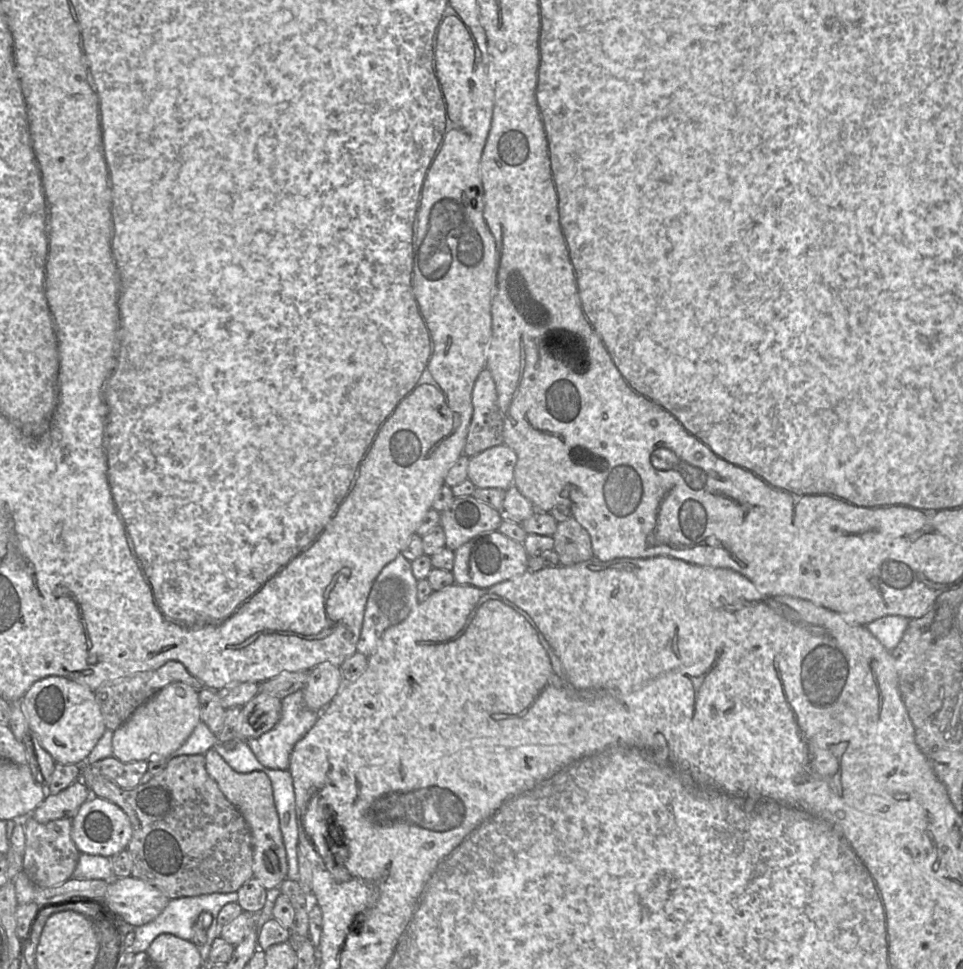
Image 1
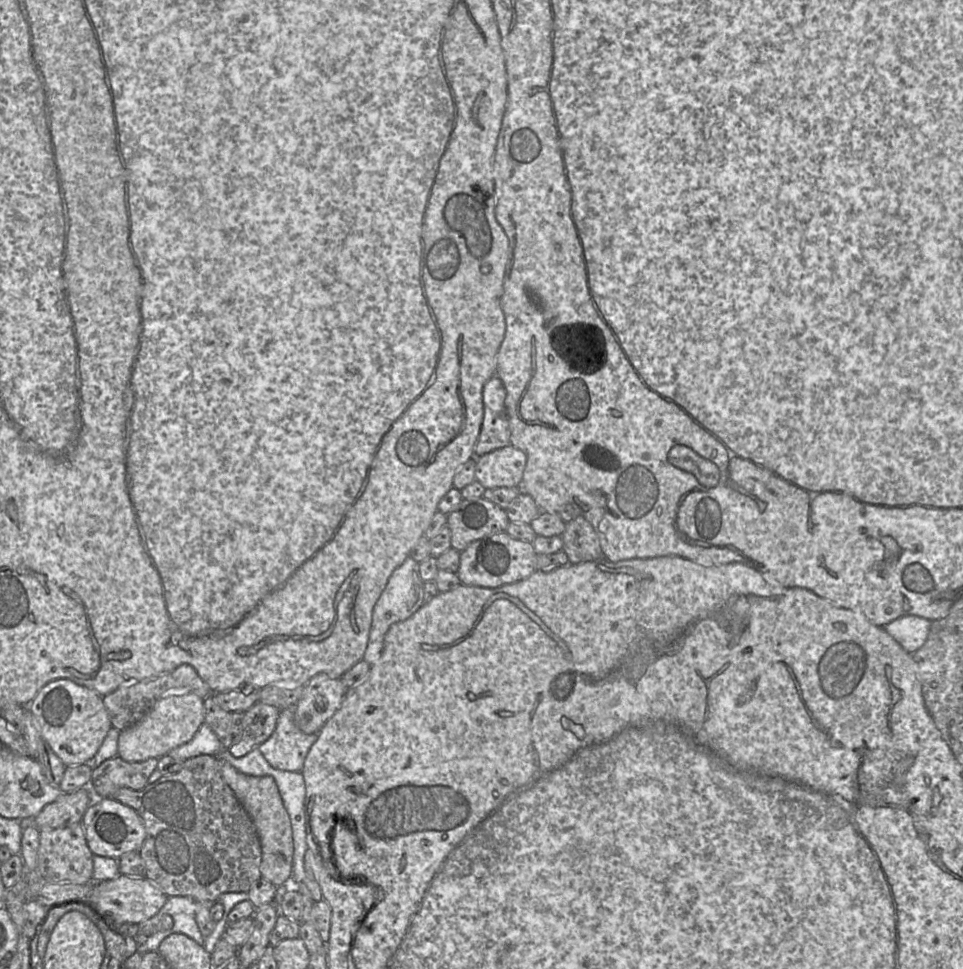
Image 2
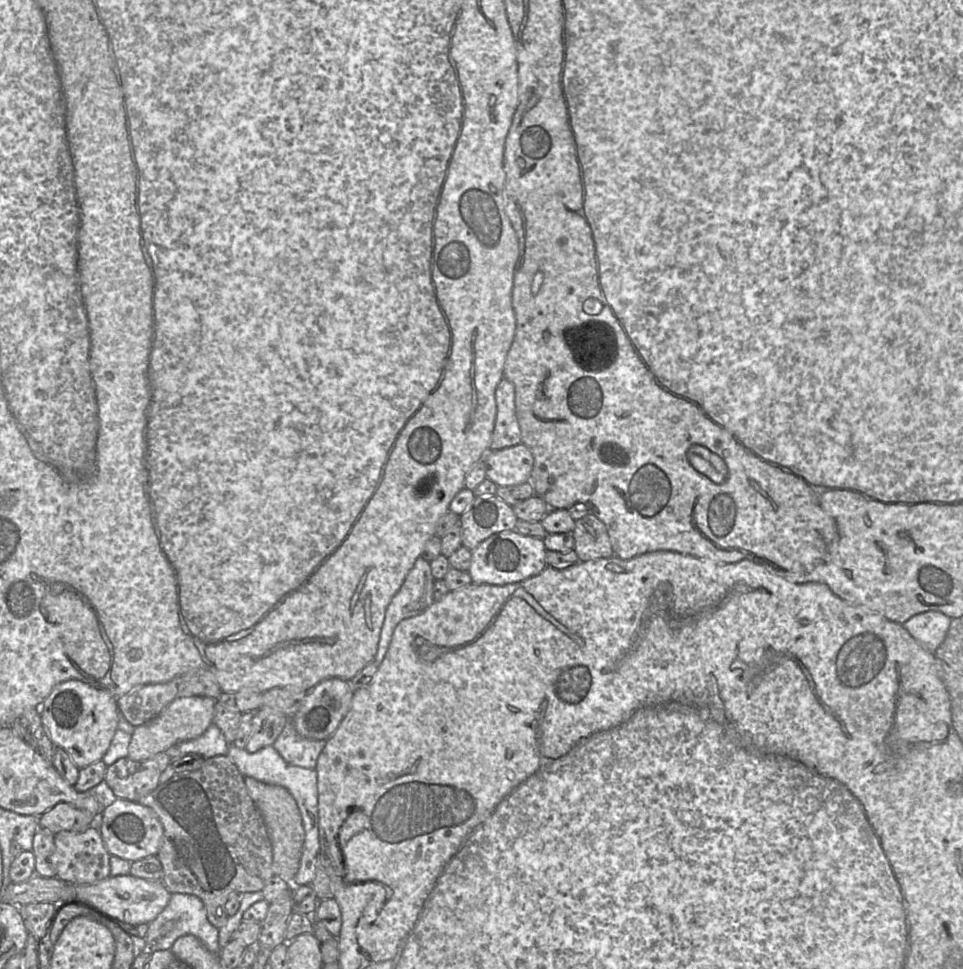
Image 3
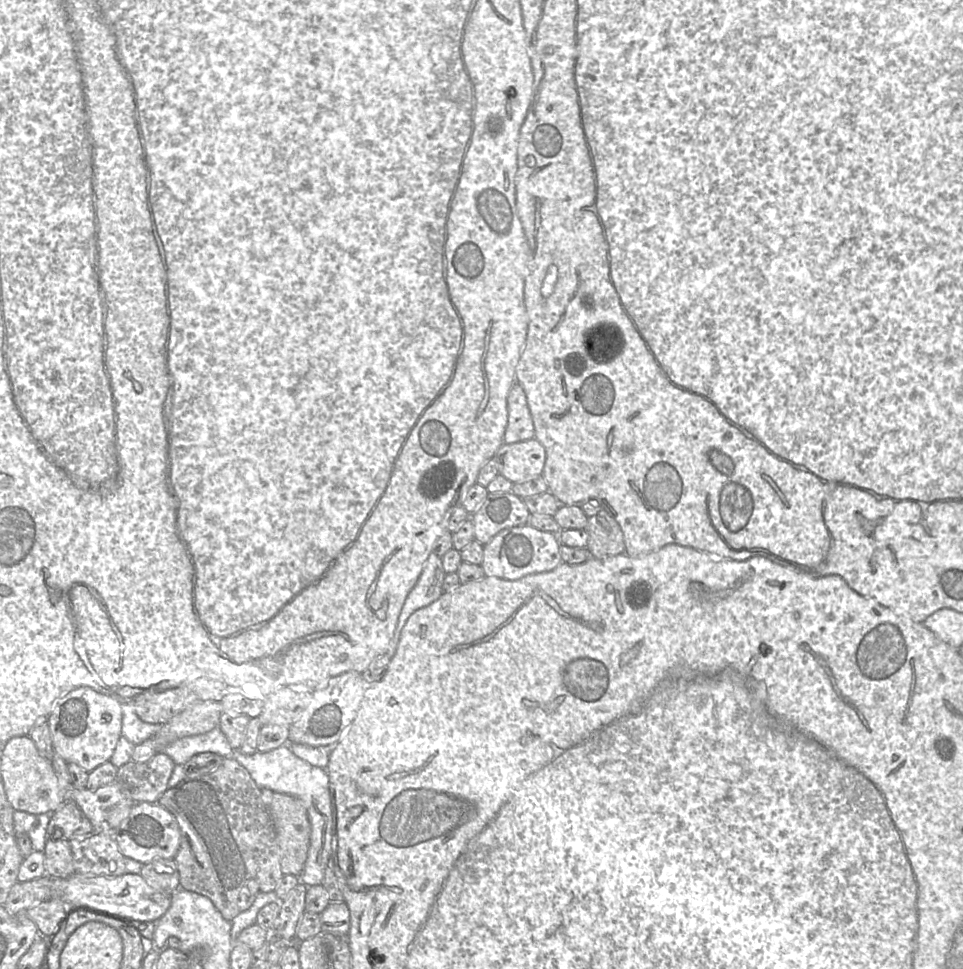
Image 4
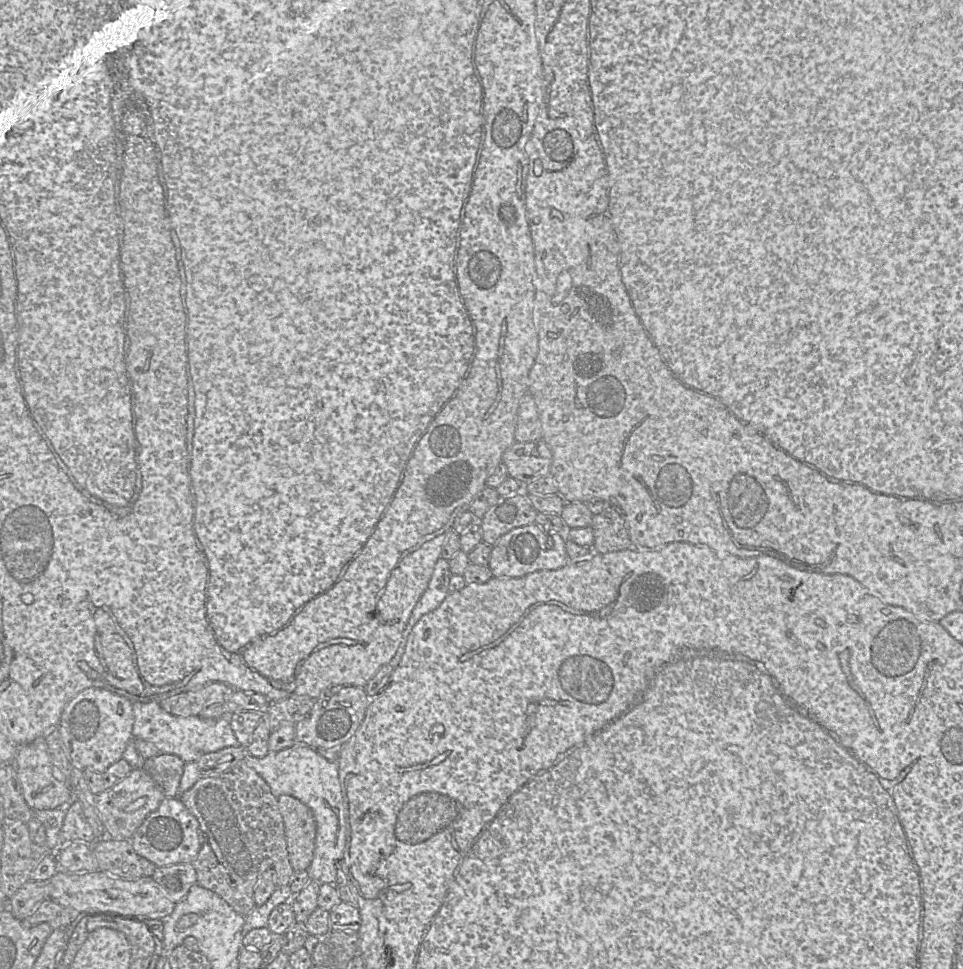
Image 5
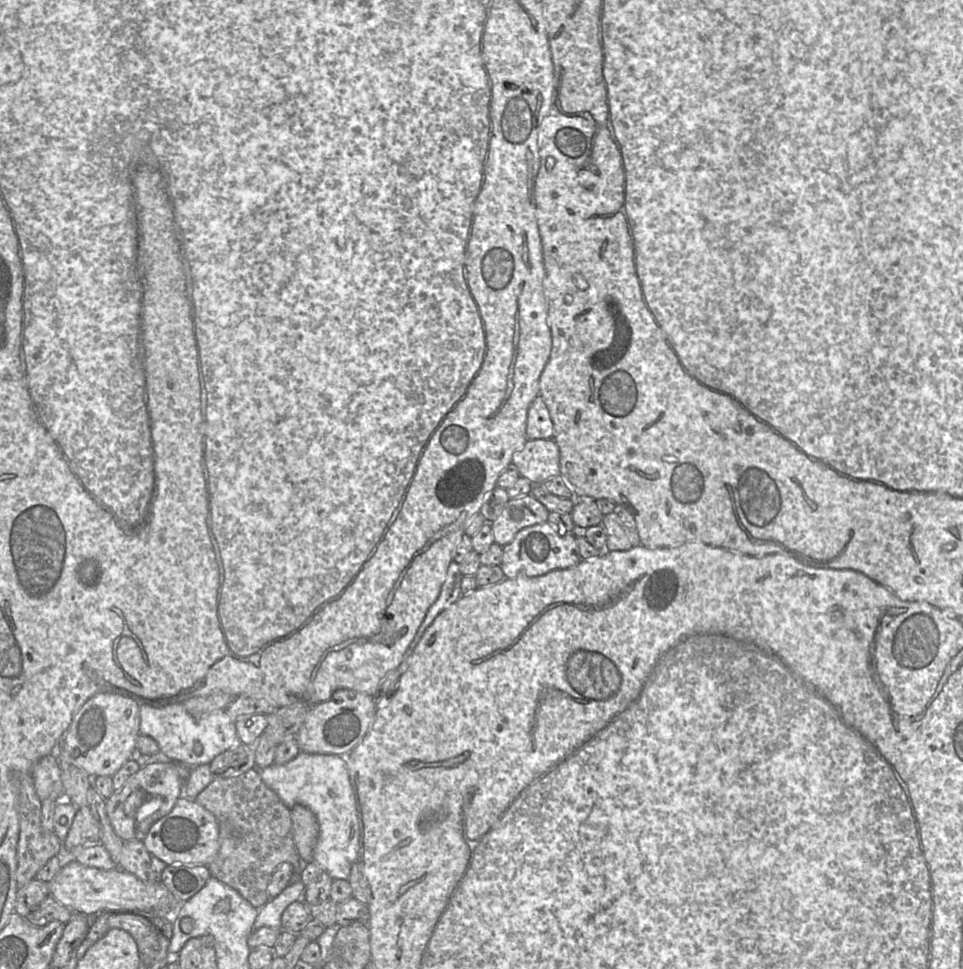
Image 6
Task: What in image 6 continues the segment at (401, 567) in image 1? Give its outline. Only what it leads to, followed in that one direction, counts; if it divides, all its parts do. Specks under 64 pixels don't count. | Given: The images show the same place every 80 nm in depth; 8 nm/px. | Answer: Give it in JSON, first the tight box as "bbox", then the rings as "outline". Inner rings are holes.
{"bbox":[405,560,464,662],"outline":[[[452,560],[448,567],[445,581],[441,587],[441,591],[439,593],[438,598],[427,611],[427,614],[414,640],[411,642],[405,653],[406,662],[407,659],[409,659],[409,657],[411,656],[417,644],[419,643],[424,632],[433,623],[435,618],[444,610],[446,610],[448,607],[450,607],[452,604],[457,602],[464,595],[464,593],[461,590],[462,576],[463,575],[459,570],[459,563]]]}

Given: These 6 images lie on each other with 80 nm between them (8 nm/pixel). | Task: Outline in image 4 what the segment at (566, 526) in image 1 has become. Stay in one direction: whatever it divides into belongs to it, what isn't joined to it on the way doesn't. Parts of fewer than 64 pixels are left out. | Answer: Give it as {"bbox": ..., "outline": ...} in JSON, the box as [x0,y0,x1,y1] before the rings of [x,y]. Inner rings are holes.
{"bbox":[584,507,624,558],"outline":[[[602,507],[598,513],[588,517],[584,529],[588,534],[586,549],[589,557],[604,558],[624,553],[623,532],[609,508]]]}

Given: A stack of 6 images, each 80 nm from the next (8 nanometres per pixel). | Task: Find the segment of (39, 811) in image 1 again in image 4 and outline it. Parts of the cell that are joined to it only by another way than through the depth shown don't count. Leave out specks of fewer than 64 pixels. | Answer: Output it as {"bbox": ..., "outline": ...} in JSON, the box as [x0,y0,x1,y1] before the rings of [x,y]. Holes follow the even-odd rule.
{"bbox":[47,801,94,839],"outline":[[[70,801],[63,803],[56,811],[51,813],[47,827],[49,839],[84,838],[94,831],[91,821],[74,802]]]}

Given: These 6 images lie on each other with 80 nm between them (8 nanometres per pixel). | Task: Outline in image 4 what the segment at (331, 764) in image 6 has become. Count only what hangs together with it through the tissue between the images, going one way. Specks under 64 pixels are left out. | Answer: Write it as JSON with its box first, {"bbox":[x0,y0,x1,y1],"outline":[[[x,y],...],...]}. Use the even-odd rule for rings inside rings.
{"bbox":[233,744,336,886],"outline":[[[288,744],[276,749],[246,754],[241,749],[233,752],[233,758],[242,764],[260,788],[285,793],[298,798],[307,809],[311,823],[310,845],[303,872],[299,876],[306,886],[321,885],[329,859],[336,849],[336,823],[329,777],[326,768],[314,766],[296,756]]]}

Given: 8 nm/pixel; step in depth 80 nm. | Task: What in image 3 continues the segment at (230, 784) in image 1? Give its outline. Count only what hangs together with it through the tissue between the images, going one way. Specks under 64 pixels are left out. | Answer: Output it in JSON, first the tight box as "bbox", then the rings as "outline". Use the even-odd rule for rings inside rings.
{"bbox":[244,777,305,884],"outline":[[[245,777],[244,780],[249,796],[263,817],[271,840],[274,875],[291,884],[299,869],[305,839],[298,805],[290,792],[282,786],[267,784],[251,777]]]}

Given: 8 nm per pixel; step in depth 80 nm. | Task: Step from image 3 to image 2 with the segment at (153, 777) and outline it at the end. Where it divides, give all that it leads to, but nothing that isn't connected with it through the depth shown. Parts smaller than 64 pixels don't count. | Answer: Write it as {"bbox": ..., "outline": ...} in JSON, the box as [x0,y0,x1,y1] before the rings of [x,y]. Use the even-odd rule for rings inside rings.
{"bbox":[92,756,158,798],"outline":[[[116,756],[93,768],[92,786],[103,798],[112,798],[121,789],[141,790],[149,784],[150,776],[156,770],[158,758],[141,762],[126,762]]]}

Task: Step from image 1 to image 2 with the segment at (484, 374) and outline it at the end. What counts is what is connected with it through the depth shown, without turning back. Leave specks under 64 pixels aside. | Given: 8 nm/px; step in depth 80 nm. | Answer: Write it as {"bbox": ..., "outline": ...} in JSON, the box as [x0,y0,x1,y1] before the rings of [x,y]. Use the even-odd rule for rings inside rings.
{"bbox":[474,376,511,457],"outline":[[[497,376],[491,377],[482,391],[483,420],[474,447],[475,457],[510,445],[511,432],[505,398],[503,383]]]}

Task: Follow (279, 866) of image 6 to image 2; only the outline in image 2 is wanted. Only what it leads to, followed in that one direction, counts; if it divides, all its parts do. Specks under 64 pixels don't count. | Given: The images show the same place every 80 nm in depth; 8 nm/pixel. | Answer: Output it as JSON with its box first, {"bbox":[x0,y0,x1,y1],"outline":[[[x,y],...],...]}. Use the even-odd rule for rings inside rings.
{"bbox":[112,755,262,938],"outline":[[[200,755],[186,759],[184,760],[183,767],[180,771],[164,775],[155,782],[149,783],[141,790],[121,788],[113,794],[112,798],[121,802],[124,805],[133,808],[139,815],[145,827],[145,840],[138,851],[139,855],[145,863],[145,879],[149,880],[157,887],[159,887],[168,897],[185,896],[193,898],[196,901],[196,922],[201,934],[205,938],[210,936],[210,934],[216,927],[217,921],[213,921],[211,919],[210,910],[218,902],[219,897],[225,893],[248,892],[251,886],[256,881],[262,878],[260,872],[262,848],[257,829],[249,814],[236,798],[232,789],[223,779],[221,771],[221,761],[218,757],[213,755]]]}

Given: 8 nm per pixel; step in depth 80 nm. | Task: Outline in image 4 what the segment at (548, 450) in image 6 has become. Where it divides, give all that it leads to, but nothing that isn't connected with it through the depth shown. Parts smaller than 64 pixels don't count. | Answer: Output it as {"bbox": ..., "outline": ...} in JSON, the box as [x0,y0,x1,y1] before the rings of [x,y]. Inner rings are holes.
{"bbox":[494,438,546,483],"outline":[[[535,438],[503,444],[494,458],[499,475],[512,483],[522,483],[542,476],[546,461],[546,451]]]}

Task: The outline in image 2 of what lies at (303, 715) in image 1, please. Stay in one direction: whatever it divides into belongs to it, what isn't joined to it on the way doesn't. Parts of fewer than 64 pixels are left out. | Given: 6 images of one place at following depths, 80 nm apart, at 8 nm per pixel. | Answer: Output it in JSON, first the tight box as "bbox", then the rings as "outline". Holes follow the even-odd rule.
{"bbox":[258,706,318,772],"outline":[[[296,706],[280,711],[272,735],[258,749],[269,764],[279,770],[301,772],[318,734],[302,732],[295,722]]]}

